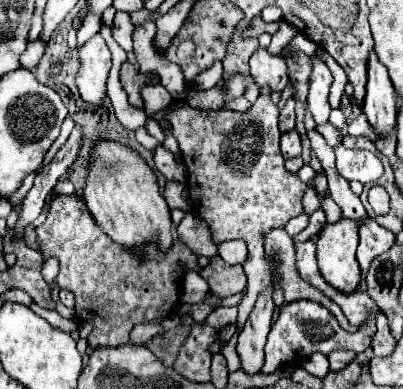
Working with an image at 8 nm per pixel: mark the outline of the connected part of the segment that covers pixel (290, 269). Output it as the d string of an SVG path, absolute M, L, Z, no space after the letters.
M273 229L265 235L265 259L269 261L271 267L273 285L283 291L285 301L297 301L297 299L317 301L337 317L343 329L351 333L357 331L357 327L349 325L339 305L335 305L325 293L315 289L311 283L301 279L295 263L295 241L287 235L285 229Z

